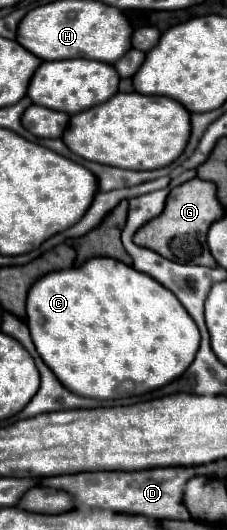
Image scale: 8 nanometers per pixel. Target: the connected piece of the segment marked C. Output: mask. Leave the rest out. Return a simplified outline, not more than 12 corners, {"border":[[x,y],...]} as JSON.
{"border":[[110,257],[42,275],[26,325],[66,389],[120,399],[194,361],[200,331]]}

